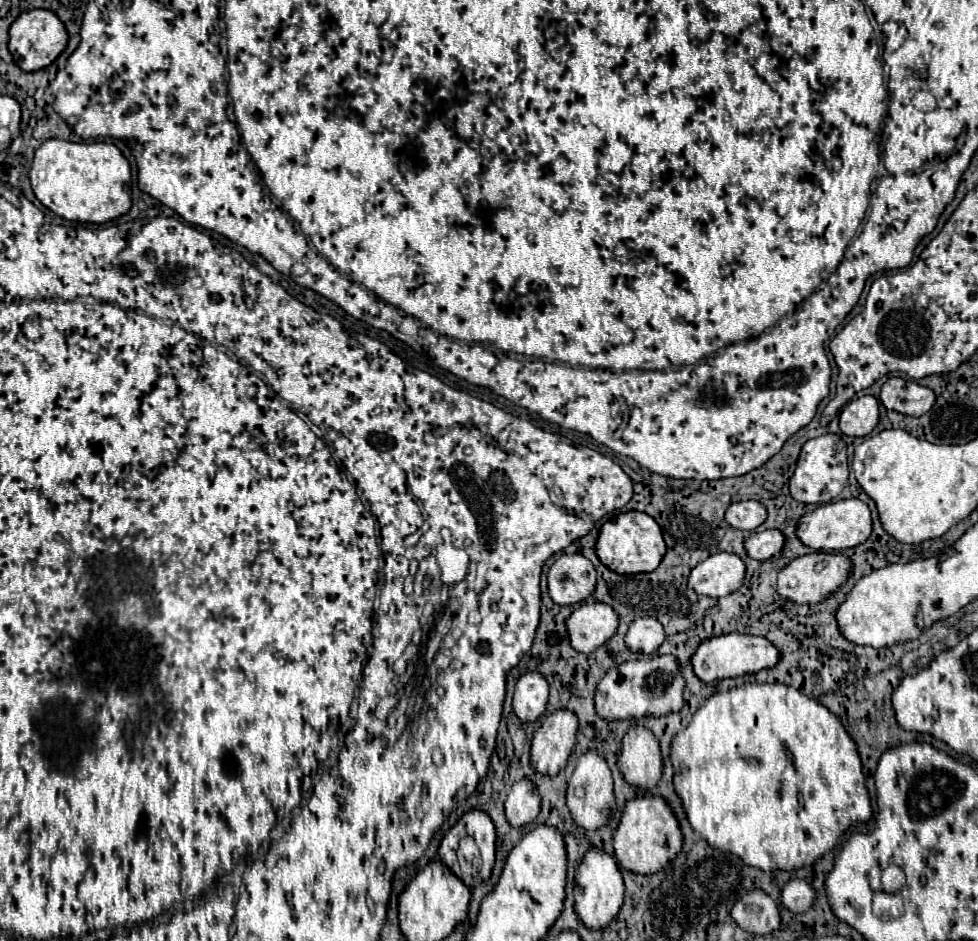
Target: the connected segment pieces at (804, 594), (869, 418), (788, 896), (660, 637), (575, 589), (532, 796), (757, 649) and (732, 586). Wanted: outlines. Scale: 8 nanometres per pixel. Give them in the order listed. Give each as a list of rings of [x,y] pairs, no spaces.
[[[810,553],[802,555],[794,561],[790,561],[780,573],[778,573],[778,583],[776,591],[794,603],[818,603],[826,599],[830,593],[834,593],[848,577],[850,571],[850,559],[846,555],[836,555],[836,553]]]
[[[872,395],[848,401],[840,411],[840,431],[844,435],[864,437],[878,425],[878,399]]]
[[[790,879],[780,891],[782,905],[792,913],[806,911],[814,901],[814,889],[804,879]]]
[[[640,617],[630,625],[624,643],[632,653],[652,655],[656,653],[656,649],[662,645],[664,639],[666,639],[664,629],[654,617]]]
[[[574,553],[574,555],[560,555],[550,571],[548,571],[548,593],[552,597],[552,601],[556,605],[574,605],[574,603],[580,603],[584,601],[596,587],[596,569],[594,565],[582,557],[580,553]]]
[[[520,779],[512,785],[504,803],[504,811],[512,827],[522,827],[536,819],[540,813],[540,795],[536,793],[532,781]]]
[[[726,633],[720,637],[704,639],[698,645],[696,653],[692,655],[694,673],[704,683],[720,681],[726,677],[738,677],[744,673],[756,673],[760,669],[774,667],[776,661],[778,661],[778,651],[774,649],[774,645],[768,639],[754,637],[754,635],[740,635],[740,633]]]
[[[716,553],[690,571],[688,587],[698,595],[726,597],[742,585],[744,571],[746,567],[738,555]]]

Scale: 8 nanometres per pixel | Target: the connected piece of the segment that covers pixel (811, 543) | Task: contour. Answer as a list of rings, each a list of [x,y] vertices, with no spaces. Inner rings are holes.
[[[842,499],[842,501],[818,505],[814,511],[808,511],[798,521],[796,537],[800,537],[800,541],[812,549],[840,551],[864,543],[870,537],[870,531],[872,531],[872,519],[870,519],[868,505],[862,503],[860,499]]]

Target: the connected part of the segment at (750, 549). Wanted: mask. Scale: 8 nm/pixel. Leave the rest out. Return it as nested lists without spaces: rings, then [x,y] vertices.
[[[774,529],[756,531],[756,533],[748,535],[744,541],[744,549],[746,549],[748,557],[758,559],[758,561],[770,559],[772,555],[780,553],[782,545],[784,545],[784,535],[780,531],[774,531]]]

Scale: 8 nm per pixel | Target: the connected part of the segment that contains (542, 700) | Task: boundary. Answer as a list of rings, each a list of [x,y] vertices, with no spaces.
[[[528,671],[516,681],[516,689],[512,695],[512,709],[520,721],[530,723],[536,721],[548,703],[548,683],[546,679],[536,673]]]

